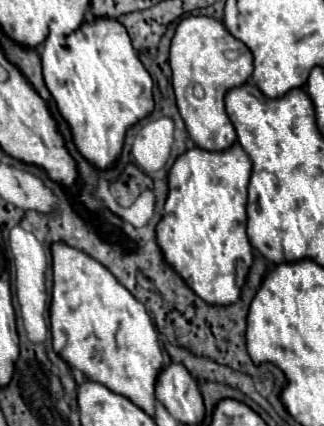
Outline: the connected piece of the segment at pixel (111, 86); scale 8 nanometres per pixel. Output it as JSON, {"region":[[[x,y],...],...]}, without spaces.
{"region":[[[95,18],[63,40],[49,36],[41,44],[41,65],[45,84],[61,116],[69,122],[79,152],[97,168],[111,166],[123,148],[125,132],[153,110],[153,82],[135,54],[125,26],[113,18]]]}

